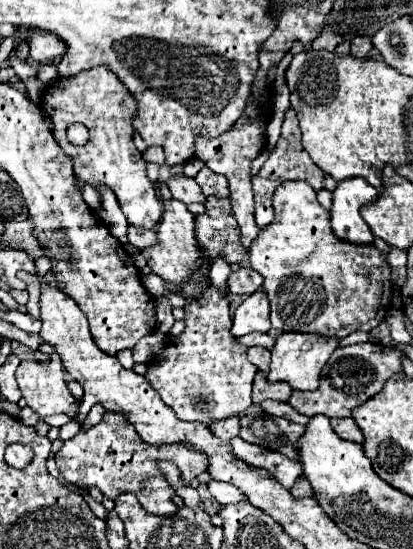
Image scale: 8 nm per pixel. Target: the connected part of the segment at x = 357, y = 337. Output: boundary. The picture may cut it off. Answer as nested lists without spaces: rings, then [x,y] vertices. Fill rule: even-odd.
[[[357,331],[339,341],[339,347],[352,345],[356,343],[372,342],[368,332]]]

